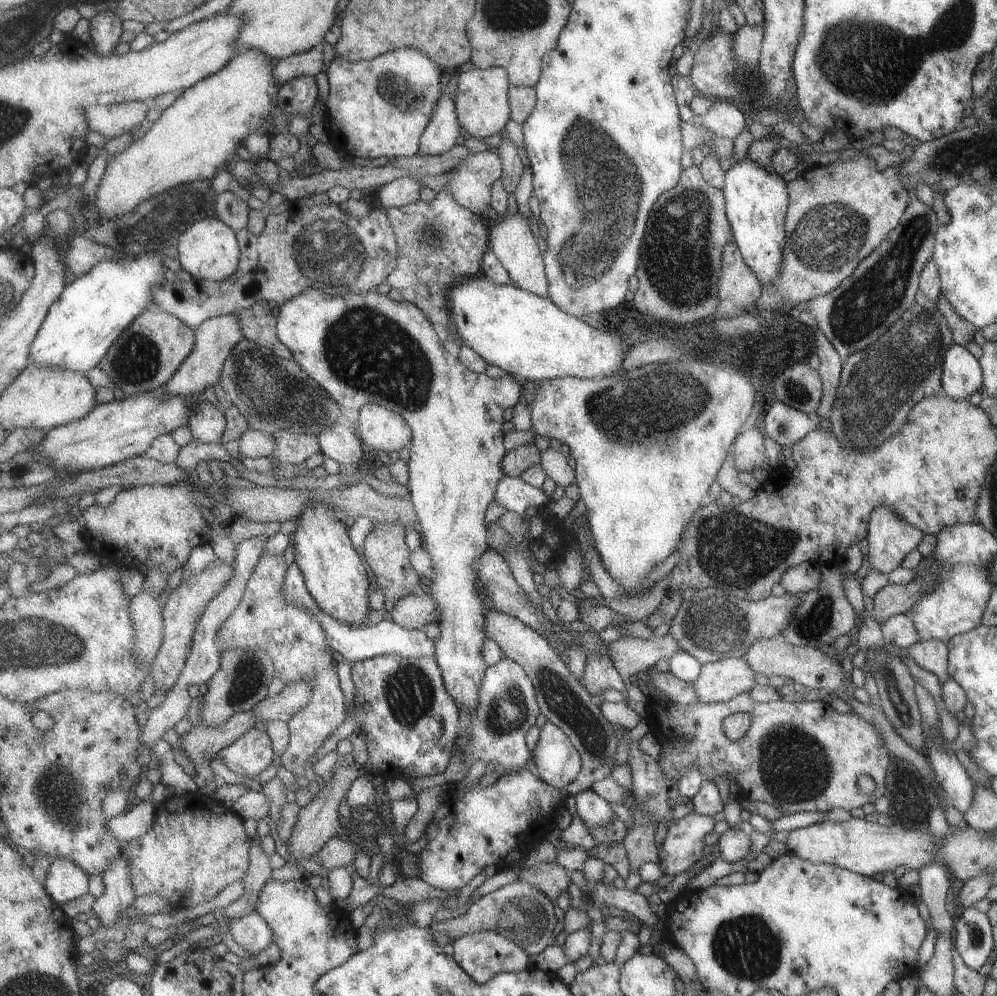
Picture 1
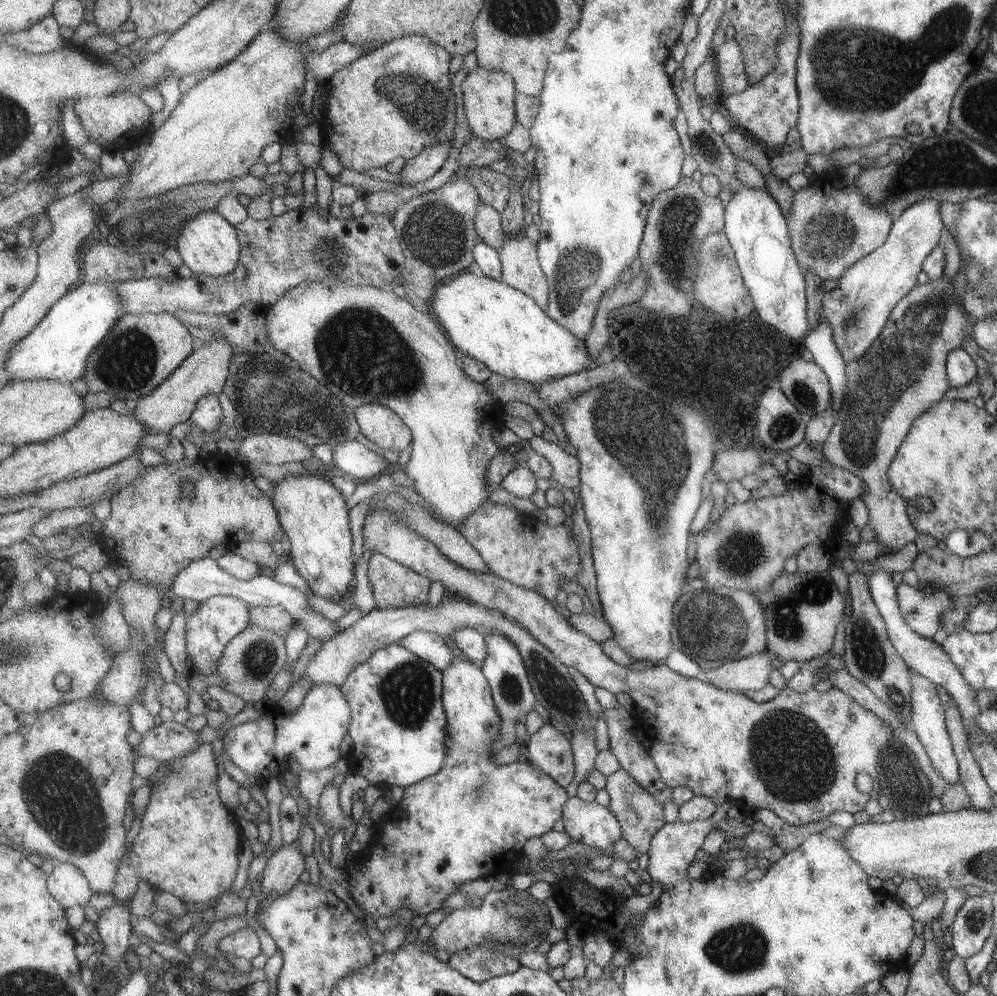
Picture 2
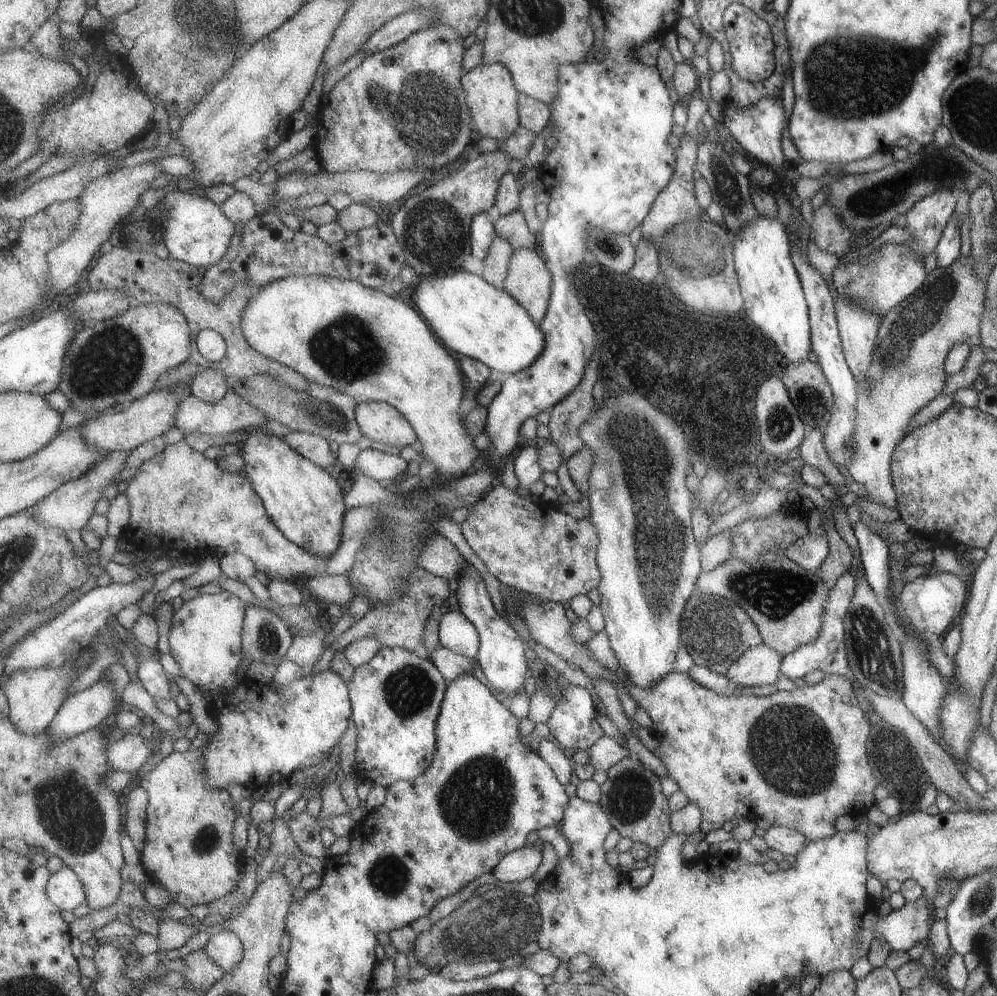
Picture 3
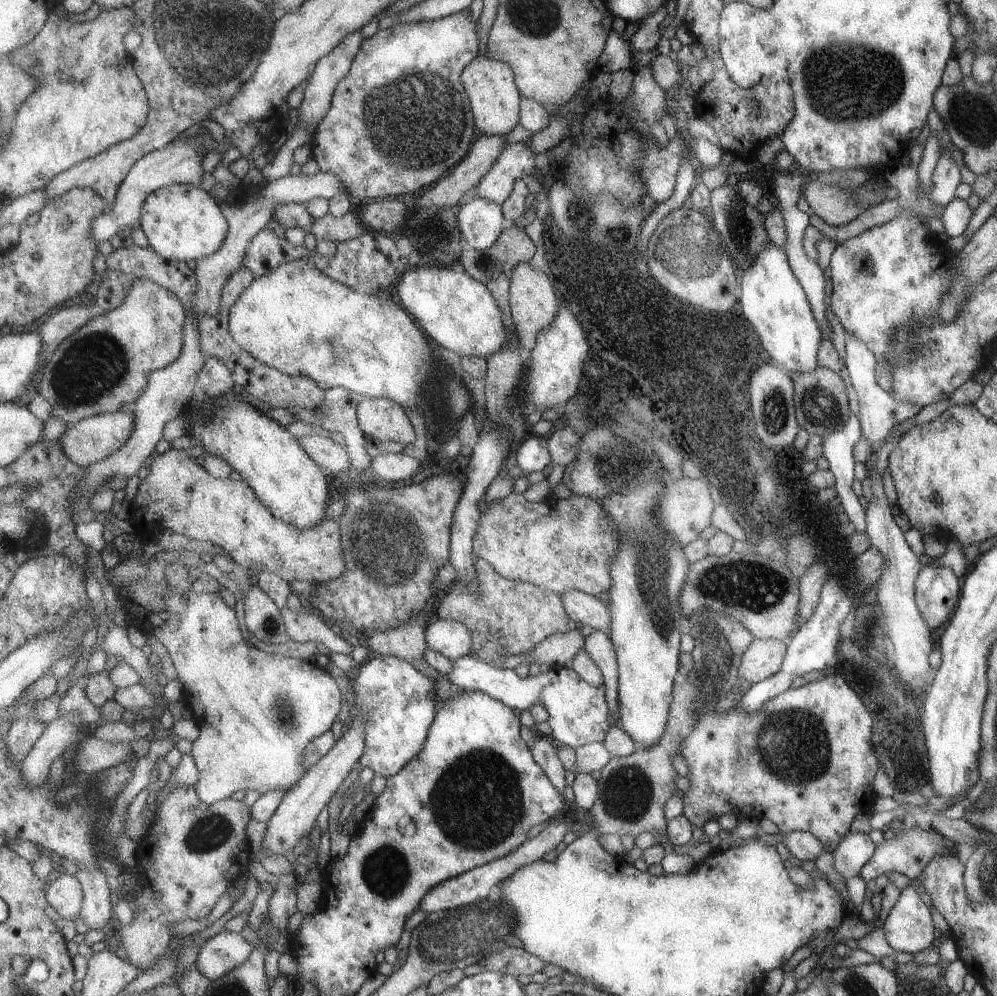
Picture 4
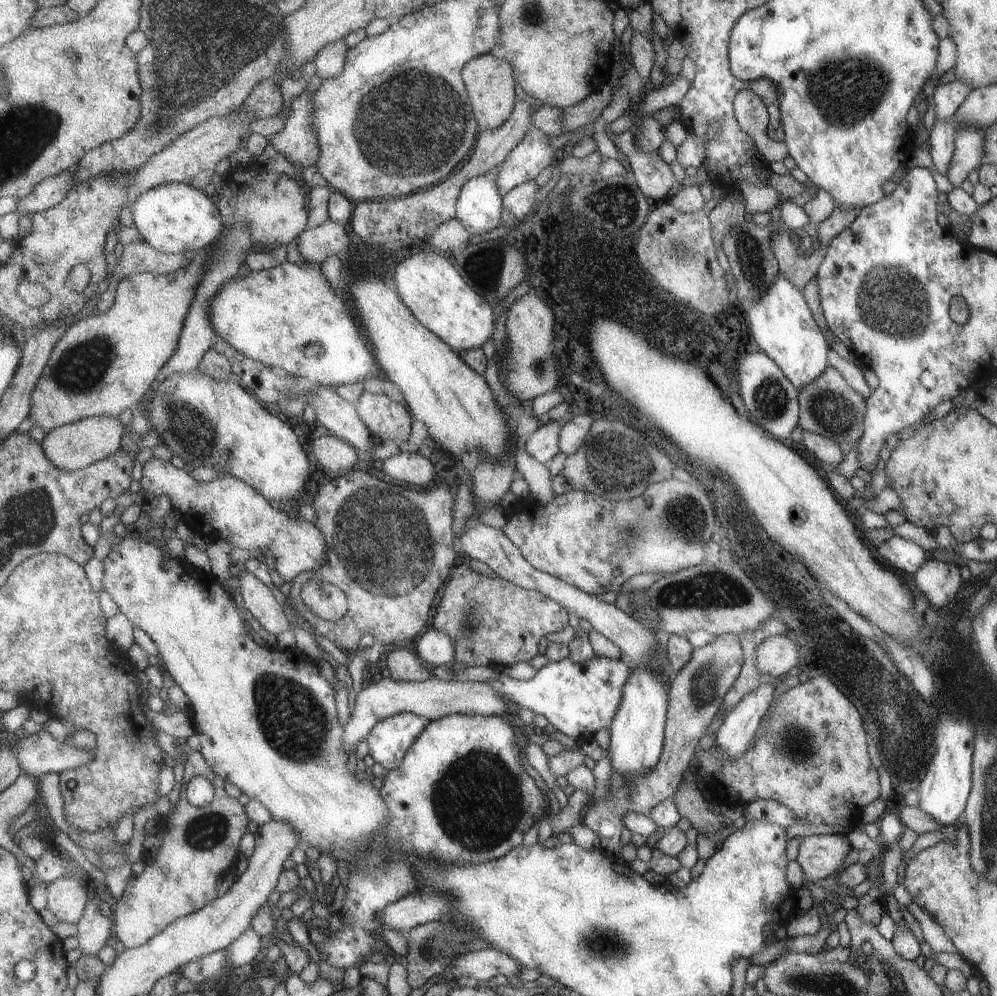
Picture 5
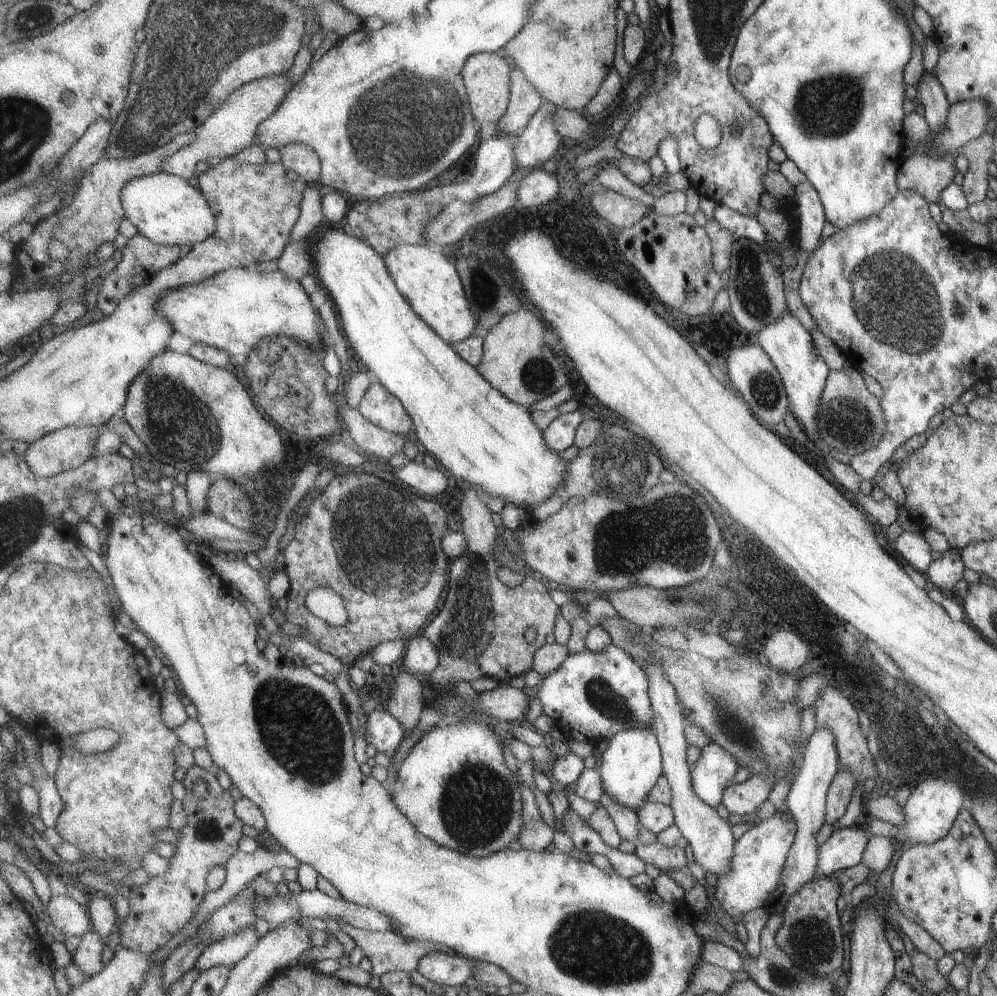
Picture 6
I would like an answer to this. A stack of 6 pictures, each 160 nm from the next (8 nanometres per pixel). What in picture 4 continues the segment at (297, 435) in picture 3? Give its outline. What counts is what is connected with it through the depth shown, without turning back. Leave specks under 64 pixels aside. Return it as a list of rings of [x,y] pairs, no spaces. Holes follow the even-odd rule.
[[[315,434],[300,440],[309,456],[326,472],[337,474],[352,466],[352,458],[347,447],[341,446],[333,438]]]

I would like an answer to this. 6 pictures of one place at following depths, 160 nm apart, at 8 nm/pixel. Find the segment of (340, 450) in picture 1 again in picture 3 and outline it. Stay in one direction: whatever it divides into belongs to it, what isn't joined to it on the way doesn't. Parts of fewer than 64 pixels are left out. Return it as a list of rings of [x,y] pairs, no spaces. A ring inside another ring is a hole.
[[[368,448],[360,451],[354,468],[377,482],[383,482],[383,480],[397,480],[399,474],[407,476],[407,472],[412,473],[414,465],[400,455],[391,455]]]

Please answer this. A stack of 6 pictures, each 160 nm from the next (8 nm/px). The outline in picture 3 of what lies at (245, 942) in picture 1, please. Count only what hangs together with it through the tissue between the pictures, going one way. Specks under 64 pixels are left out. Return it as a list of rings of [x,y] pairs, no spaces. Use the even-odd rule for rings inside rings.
[[[216,931],[205,944],[207,954],[228,973],[243,960],[245,945],[235,931]]]

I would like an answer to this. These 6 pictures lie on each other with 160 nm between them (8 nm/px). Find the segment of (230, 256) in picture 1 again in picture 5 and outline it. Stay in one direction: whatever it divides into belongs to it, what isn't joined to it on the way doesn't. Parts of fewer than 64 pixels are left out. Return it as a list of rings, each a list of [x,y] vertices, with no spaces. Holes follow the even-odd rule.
[[[185,183],[152,188],[135,201],[133,210],[135,225],[143,240],[168,255],[211,248],[226,230],[225,217],[209,192]]]

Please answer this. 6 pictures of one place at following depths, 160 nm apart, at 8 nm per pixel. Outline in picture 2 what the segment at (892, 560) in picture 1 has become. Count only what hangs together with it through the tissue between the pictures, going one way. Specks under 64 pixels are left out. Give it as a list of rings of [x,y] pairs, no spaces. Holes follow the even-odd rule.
[[[941,276],[936,279],[920,279],[917,284],[911,290],[903,296],[889,314],[885,322],[885,326],[882,328],[881,334],[877,339],[871,343],[871,346],[866,350],[866,354],[861,355],[857,360],[853,362],[846,363],[845,376],[847,380],[845,381],[845,396],[844,402],[841,408],[835,413],[834,425],[831,427],[829,434],[825,437],[822,442],[822,455],[831,464],[837,465],[839,468],[845,469],[849,473],[853,473],[858,476],[863,484],[866,485],[866,494],[860,499],[864,502],[868,510],[868,522],[870,528],[875,534],[875,541],[881,549],[880,554],[894,553],[900,549],[907,542],[913,542],[915,536],[917,535],[916,530],[910,523],[909,516],[906,512],[907,502],[902,499],[891,488],[890,480],[887,478],[886,470],[890,467],[890,462],[894,459],[895,454],[897,454],[898,447],[901,446],[902,440],[905,438],[907,431],[913,426],[913,422],[918,418],[922,412],[925,412],[932,404],[939,402],[945,394],[945,391],[950,388],[949,377],[946,375],[946,356],[951,350],[959,349],[961,342],[965,340],[965,337],[971,335],[971,325],[967,321],[967,318],[963,316],[964,309],[959,301],[953,296],[953,283],[952,279],[946,279]]]

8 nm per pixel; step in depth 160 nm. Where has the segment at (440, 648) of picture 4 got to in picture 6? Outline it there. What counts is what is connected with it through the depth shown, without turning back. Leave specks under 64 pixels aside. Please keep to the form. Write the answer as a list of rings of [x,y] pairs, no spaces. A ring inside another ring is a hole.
[[[415,636],[407,647],[402,667],[411,674],[431,674],[439,666],[440,652],[426,636]]]

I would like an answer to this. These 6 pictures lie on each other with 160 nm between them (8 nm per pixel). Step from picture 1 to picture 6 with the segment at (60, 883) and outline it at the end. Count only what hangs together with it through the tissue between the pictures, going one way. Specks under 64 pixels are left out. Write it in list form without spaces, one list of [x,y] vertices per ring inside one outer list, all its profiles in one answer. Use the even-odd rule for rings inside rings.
[[[69,895],[52,896],[47,905],[50,924],[55,925],[66,936],[84,935],[91,930],[91,922],[87,910],[79,902],[75,902]]]

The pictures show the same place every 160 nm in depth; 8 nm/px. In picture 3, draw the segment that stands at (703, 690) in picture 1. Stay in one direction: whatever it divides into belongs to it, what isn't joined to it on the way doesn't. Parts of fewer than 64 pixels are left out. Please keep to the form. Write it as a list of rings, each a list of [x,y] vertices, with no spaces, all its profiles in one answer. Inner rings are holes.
[[[762,642],[747,648],[724,674],[736,685],[758,687],[776,682],[782,656]]]

